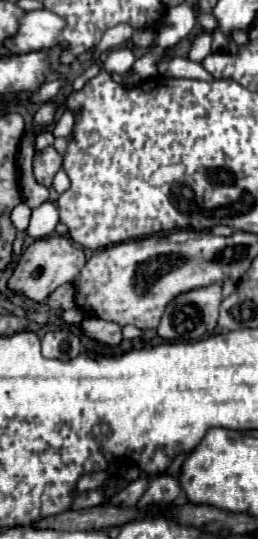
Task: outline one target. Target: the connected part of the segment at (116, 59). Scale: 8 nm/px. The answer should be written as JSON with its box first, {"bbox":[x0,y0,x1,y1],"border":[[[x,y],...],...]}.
{"bbox":[104,49,134,75],"border":[[[112,49],[108,59],[104,61],[104,69],[106,71],[112,71],[112,73],[118,73],[118,75],[126,75],[132,71],[132,65],[134,65],[134,53],[130,49]]]}

